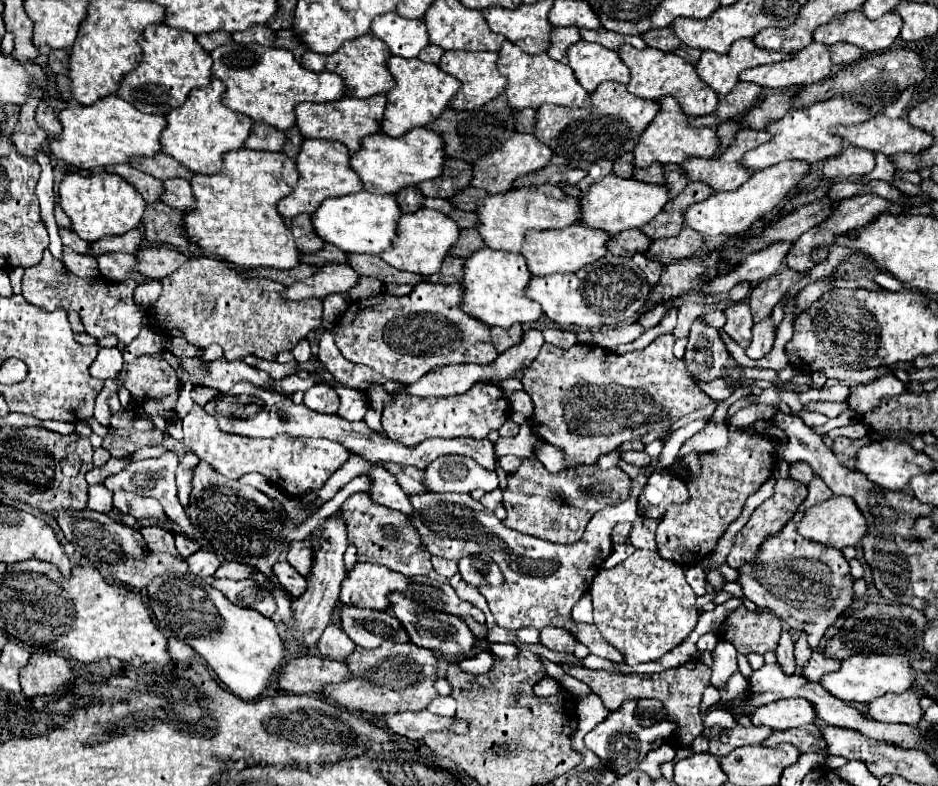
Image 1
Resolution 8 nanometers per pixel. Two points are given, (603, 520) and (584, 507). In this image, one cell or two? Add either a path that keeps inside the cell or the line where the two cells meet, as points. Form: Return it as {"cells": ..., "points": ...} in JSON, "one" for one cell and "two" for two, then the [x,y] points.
{"cells":"two","points":[[568,544],[574,544],[583,537],[585,528],[593,514],[603,510],[603,508],[624,502],[629,498],[631,492]]}

